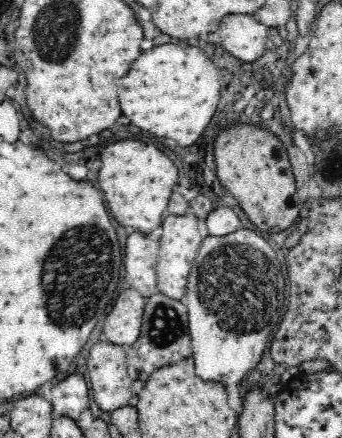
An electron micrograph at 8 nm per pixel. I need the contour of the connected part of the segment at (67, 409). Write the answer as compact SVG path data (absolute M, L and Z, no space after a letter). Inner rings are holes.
M71 375L53 387L52 412L74 419L89 409L89 387L81 375Z

